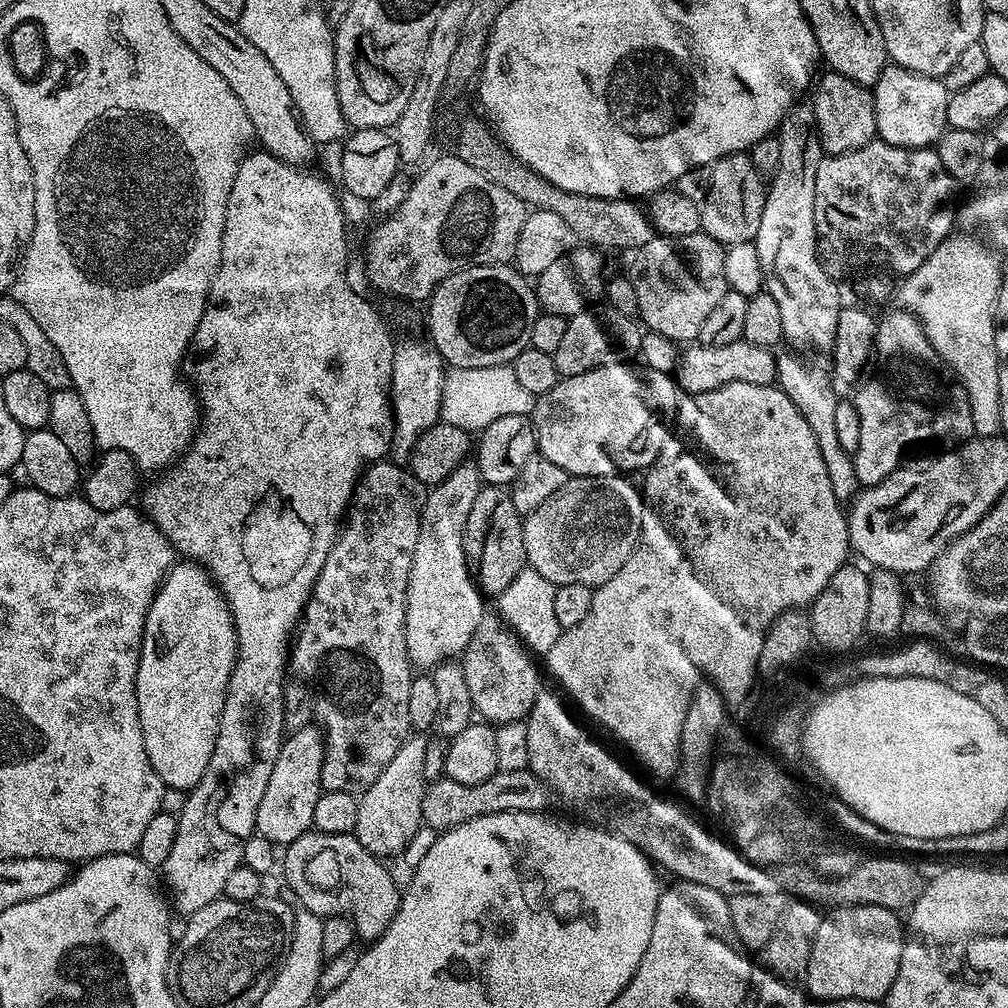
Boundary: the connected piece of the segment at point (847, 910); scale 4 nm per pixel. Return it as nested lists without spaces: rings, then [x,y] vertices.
[[[846,906],[845,908],[832,908],[827,914],[821,915],[820,925],[814,934],[814,942],[810,950],[810,962],[806,966],[806,982],[804,983],[807,995],[812,996],[817,1002],[825,1000],[874,1000],[883,1001],[888,995],[890,986],[894,986],[894,978],[898,978],[898,966],[902,966],[902,948],[904,946],[905,925],[902,923],[895,911],[891,908],[883,908],[882,906]]]

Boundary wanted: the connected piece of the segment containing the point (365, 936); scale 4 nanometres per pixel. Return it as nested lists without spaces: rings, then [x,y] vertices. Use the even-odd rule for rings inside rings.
[[[309,830],[304,832],[282,852],[282,868],[284,864],[284,876],[292,887],[292,892],[297,896],[299,907],[310,910],[321,918],[326,916],[347,916],[356,926],[356,935],[361,941],[371,942],[379,938],[390,926],[394,914],[400,905],[402,895],[401,885],[396,885],[394,877],[388,873],[388,868],[381,857],[370,854],[362,842],[350,832],[346,834],[326,834]]]

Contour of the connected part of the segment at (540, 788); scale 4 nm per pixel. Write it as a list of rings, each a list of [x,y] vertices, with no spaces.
[[[527,767],[520,770],[497,770],[486,782],[474,782],[474,786],[466,786],[462,782],[454,782],[443,775],[439,780],[431,781],[424,790],[423,823],[435,830],[447,830],[454,826],[462,826],[474,818],[482,818],[486,814],[499,812],[543,812],[549,806],[550,789]]]

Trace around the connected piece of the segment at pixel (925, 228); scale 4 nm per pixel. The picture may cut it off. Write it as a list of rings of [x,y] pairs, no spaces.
[[[877,138],[872,143],[853,152],[838,154],[837,156],[825,155],[818,166],[818,174],[814,182],[816,256],[820,259],[820,266],[824,269],[824,273],[833,278],[841,278],[840,276],[848,276],[851,272],[858,271],[859,268],[874,268],[870,270],[883,270],[896,278],[909,276],[914,270],[918,270],[918,266],[922,266],[922,262],[926,262],[926,258],[930,258],[930,254],[934,254],[934,250],[938,250],[940,243],[953,235],[954,225],[958,220],[958,212],[954,204],[952,208],[952,195],[956,192],[955,187],[957,188],[957,185],[954,183],[952,176],[946,174],[946,166],[942,166],[942,158],[938,158],[935,147],[902,148],[900,146],[890,146],[885,140]]]

